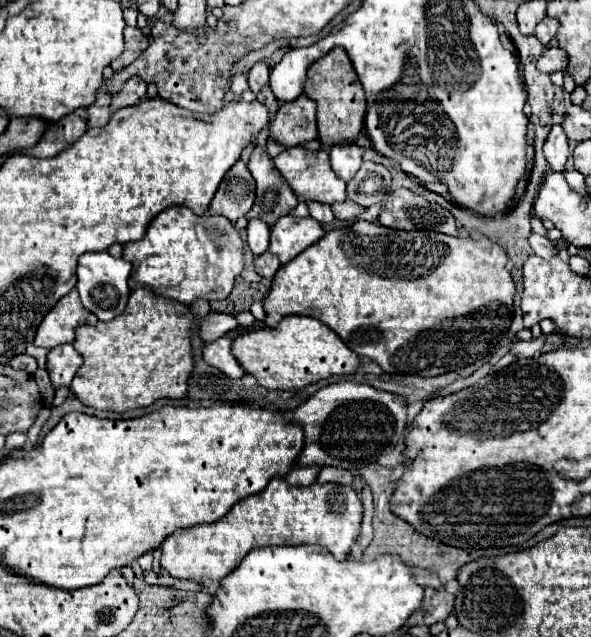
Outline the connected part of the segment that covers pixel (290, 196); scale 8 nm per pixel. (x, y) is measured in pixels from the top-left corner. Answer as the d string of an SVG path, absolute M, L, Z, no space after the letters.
M261 147L253 149L247 169L257 181L257 199L253 209L247 213L247 219L259 217L269 227L273 227L273 223L281 215L287 215L291 209L297 207L299 199L275 167L273 159Z

